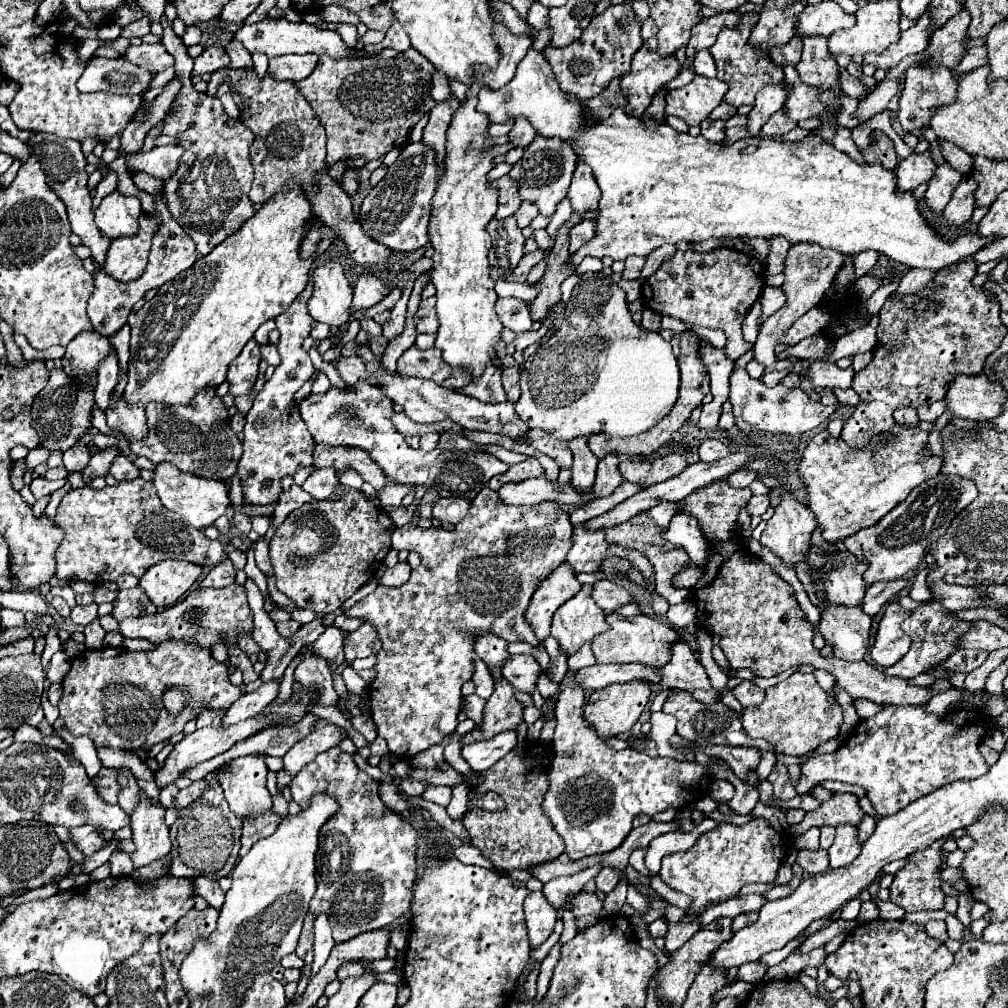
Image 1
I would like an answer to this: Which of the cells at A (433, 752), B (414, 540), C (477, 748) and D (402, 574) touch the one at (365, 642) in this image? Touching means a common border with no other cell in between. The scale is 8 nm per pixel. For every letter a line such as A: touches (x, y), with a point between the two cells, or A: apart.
A: apart
B: touches (377, 635)
C: apart
D: apart

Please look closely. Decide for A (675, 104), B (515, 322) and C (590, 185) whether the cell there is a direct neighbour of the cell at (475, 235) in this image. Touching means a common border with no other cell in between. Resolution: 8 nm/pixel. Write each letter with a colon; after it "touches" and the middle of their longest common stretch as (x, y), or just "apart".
A: apart
B: touches (497, 314)
C: apart

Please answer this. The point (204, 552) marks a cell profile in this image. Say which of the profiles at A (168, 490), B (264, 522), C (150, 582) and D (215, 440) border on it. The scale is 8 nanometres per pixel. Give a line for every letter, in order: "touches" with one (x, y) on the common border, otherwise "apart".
A: touches (160, 500)
B: apart
C: touches (173, 559)
D: apart

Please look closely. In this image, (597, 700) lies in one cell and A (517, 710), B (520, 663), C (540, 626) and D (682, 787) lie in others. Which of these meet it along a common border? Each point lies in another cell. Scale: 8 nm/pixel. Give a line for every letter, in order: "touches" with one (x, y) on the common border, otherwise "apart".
A: apart
B: apart
C: apart
D: touches (588, 722)

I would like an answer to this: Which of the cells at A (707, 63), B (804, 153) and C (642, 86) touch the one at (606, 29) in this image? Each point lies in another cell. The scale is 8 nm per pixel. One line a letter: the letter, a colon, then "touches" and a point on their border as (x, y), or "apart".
A: apart
B: touches (558, 81)
C: touches (631, 61)

